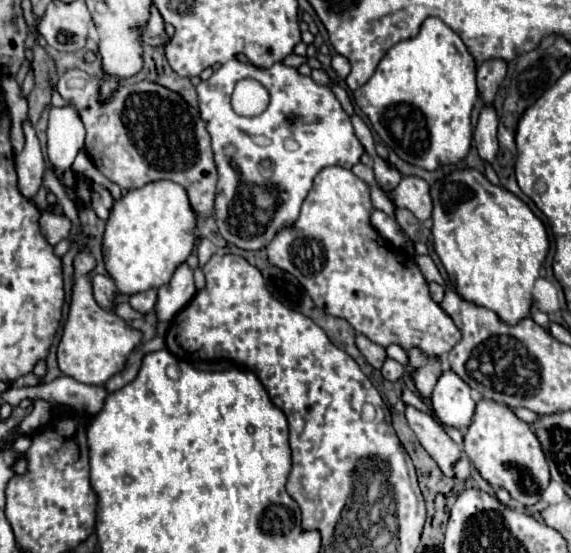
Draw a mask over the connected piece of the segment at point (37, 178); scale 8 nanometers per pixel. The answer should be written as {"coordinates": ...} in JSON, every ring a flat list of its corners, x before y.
{"coordinates":[[24,122,24,136,26,136,26,146,24,150,16,156,16,172,18,172,18,190,24,198,32,200,34,194,42,186,42,176,44,176,44,158,40,152,38,138,34,134,34,128,30,122]]}

